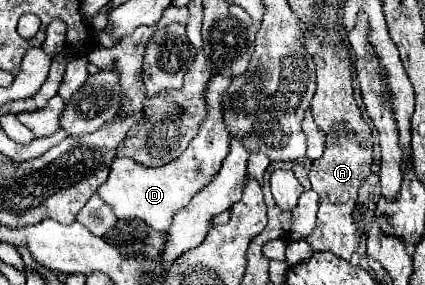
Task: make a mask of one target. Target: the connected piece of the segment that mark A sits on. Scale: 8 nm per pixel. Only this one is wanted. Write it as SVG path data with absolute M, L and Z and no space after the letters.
M340 134L340 138L332 142L332 146L326 146L322 158L312 162L310 182L312 188L320 194L318 226L306 238L312 250L316 252L330 250L336 256L350 260L362 238L362 232L358 230L352 218L352 210L358 202L358 188L370 176L370 166L372 166L372 142L368 142L368 146L360 146L360 142L352 142L352 138L348 138L346 134Z

